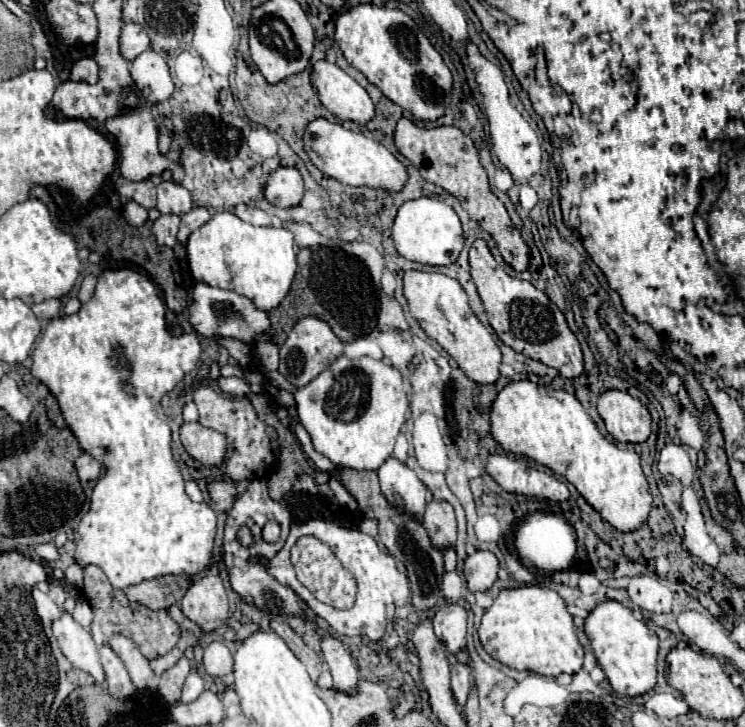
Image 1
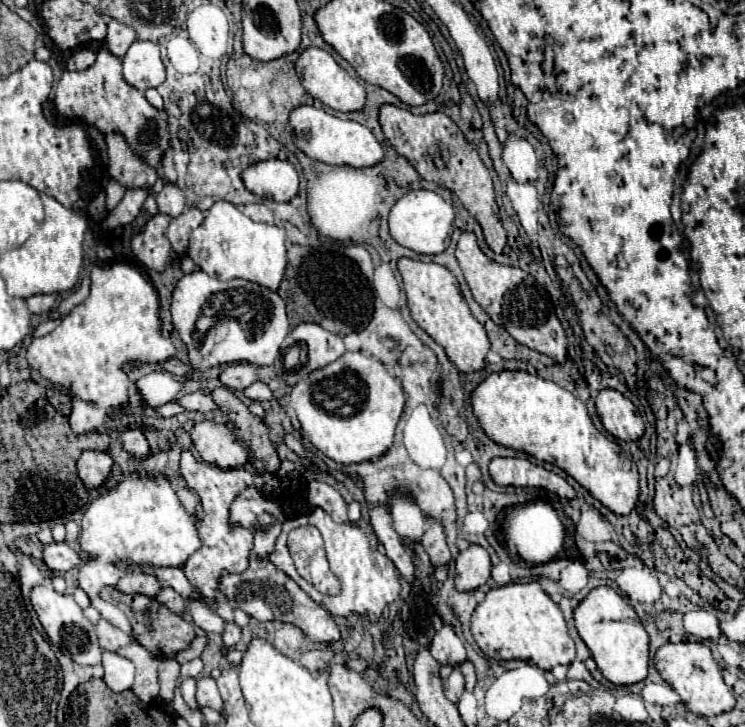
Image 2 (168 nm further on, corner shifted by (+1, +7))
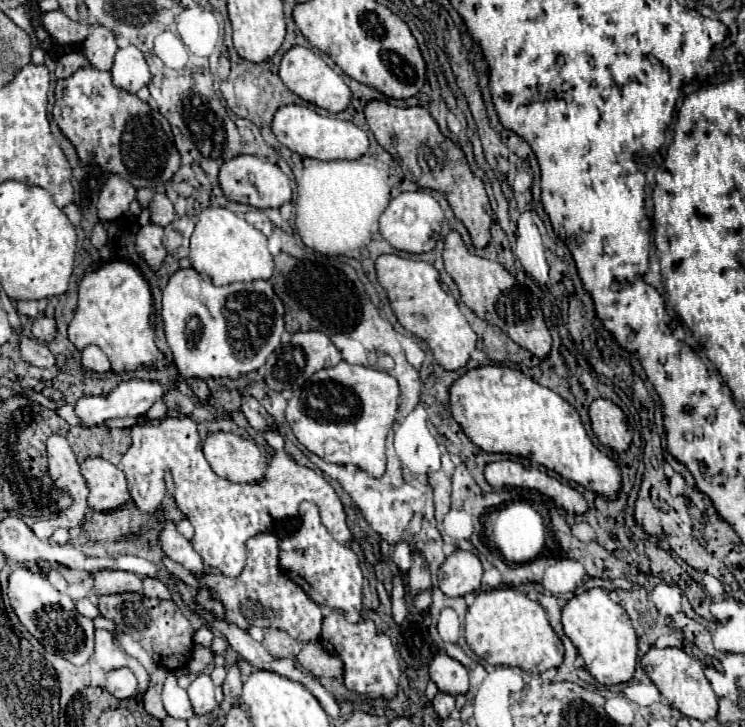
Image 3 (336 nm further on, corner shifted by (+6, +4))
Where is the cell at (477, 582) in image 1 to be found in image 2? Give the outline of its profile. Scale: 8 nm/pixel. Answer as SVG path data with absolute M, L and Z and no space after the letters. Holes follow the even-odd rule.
M471 544L455 560L455 588L471 592L481 588L491 576L491 560L485 548Z

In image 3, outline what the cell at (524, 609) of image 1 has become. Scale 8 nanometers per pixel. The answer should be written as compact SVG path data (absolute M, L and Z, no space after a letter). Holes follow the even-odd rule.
M514 587L478 593L466 613L464 631L470 649L490 665L510 665L530 673L544 673L560 667L564 661L564 645L550 627L544 607Z

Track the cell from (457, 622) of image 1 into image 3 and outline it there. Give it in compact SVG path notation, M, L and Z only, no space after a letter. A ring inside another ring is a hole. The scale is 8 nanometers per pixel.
M442 651L430 661L430 679L440 691L450 691L452 695L466 695L468 691L468 669Z

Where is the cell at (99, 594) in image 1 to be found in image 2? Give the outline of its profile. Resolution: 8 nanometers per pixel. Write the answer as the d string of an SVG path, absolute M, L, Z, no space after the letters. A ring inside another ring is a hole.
M113 586L103 588L101 598L111 602L111 604L117 604L119 608L123 608L123 612L127 614L127 618L129 618L129 622L133 626L135 640L141 646L145 646L157 658L175 658L175 654L189 648L189 644L195 638L193 624L189 624L183 616L173 614L167 606L159 604L155 598L149 598L149 596L143 596L143 594L123 594Z

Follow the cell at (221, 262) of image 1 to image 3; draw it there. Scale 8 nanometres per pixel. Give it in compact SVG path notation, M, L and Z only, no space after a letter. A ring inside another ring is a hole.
M206 207L196 221L194 235L190 239L192 267L200 275L208 275L214 285L228 285L234 281L258 281L272 279L274 259L266 247L266 237L252 227L246 219L234 215L224 207Z

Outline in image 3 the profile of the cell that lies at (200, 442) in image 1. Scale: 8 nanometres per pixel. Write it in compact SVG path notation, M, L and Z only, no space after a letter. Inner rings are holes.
M208 433L202 451L212 471L234 483L254 483L266 471L266 459L254 441L234 433Z

